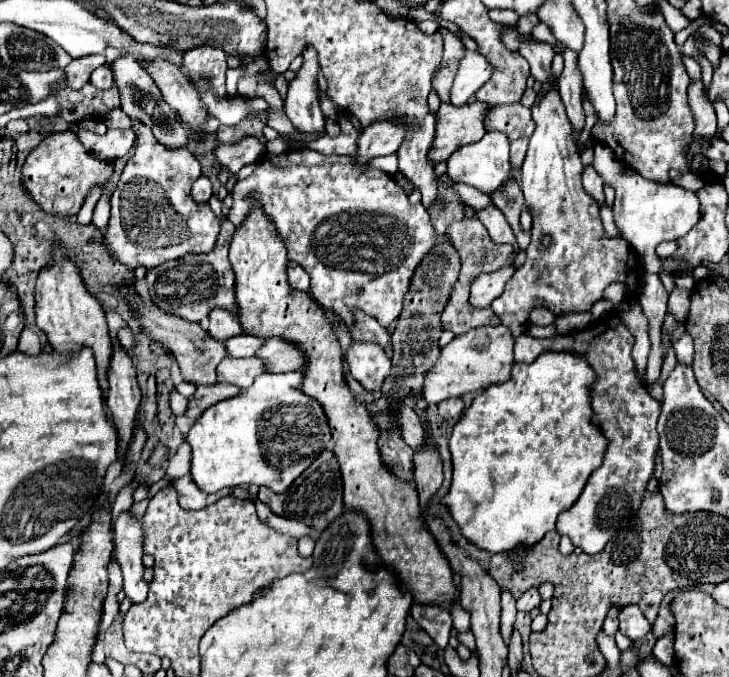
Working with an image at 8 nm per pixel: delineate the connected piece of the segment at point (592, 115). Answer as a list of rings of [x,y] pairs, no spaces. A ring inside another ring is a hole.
[[[582,96],[582,105],[585,112],[585,126],[579,136],[580,141],[584,141],[590,136],[592,127],[597,123],[597,114],[593,106]]]

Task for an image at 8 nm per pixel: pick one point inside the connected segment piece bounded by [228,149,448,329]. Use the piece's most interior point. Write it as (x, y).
(355, 232)

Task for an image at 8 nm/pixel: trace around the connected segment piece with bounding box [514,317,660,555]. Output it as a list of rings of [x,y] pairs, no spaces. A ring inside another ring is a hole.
[[[620,317],[598,319],[582,333],[570,333],[552,339],[536,339],[522,333],[514,341],[514,361],[532,363],[544,351],[570,351],[584,355],[596,373],[596,383],[590,385],[592,423],[600,427],[608,439],[608,447],[602,465],[590,475],[580,499],[572,509],[558,517],[556,527],[560,535],[576,539],[576,547],[582,547],[582,551],[590,555],[600,553],[610,537],[616,535],[616,531],[630,517],[636,517],[648,479],[654,473],[654,459],[658,453],[656,421],[660,417],[660,403],[648,395],[644,383],[634,373],[634,361],[630,355],[632,343],[634,337]]]

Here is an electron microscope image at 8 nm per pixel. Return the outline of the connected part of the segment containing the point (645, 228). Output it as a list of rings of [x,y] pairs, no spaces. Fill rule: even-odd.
[[[604,143],[594,145],[592,165],[602,175],[602,179],[614,185],[616,189],[616,201],[612,211],[614,211],[614,223],[620,231],[620,237],[638,251],[638,257],[648,273],[660,273],[662,265],[656,255],[656,245],[662,241],[672,241],[686,235],[700,221],[700,201],[696,193],[686,191],[678,185],[662,185],[656,181],[648,181],[640,175],[634,175],[634,177],[622,175],[622,163],[614,159],[612,149]]]

